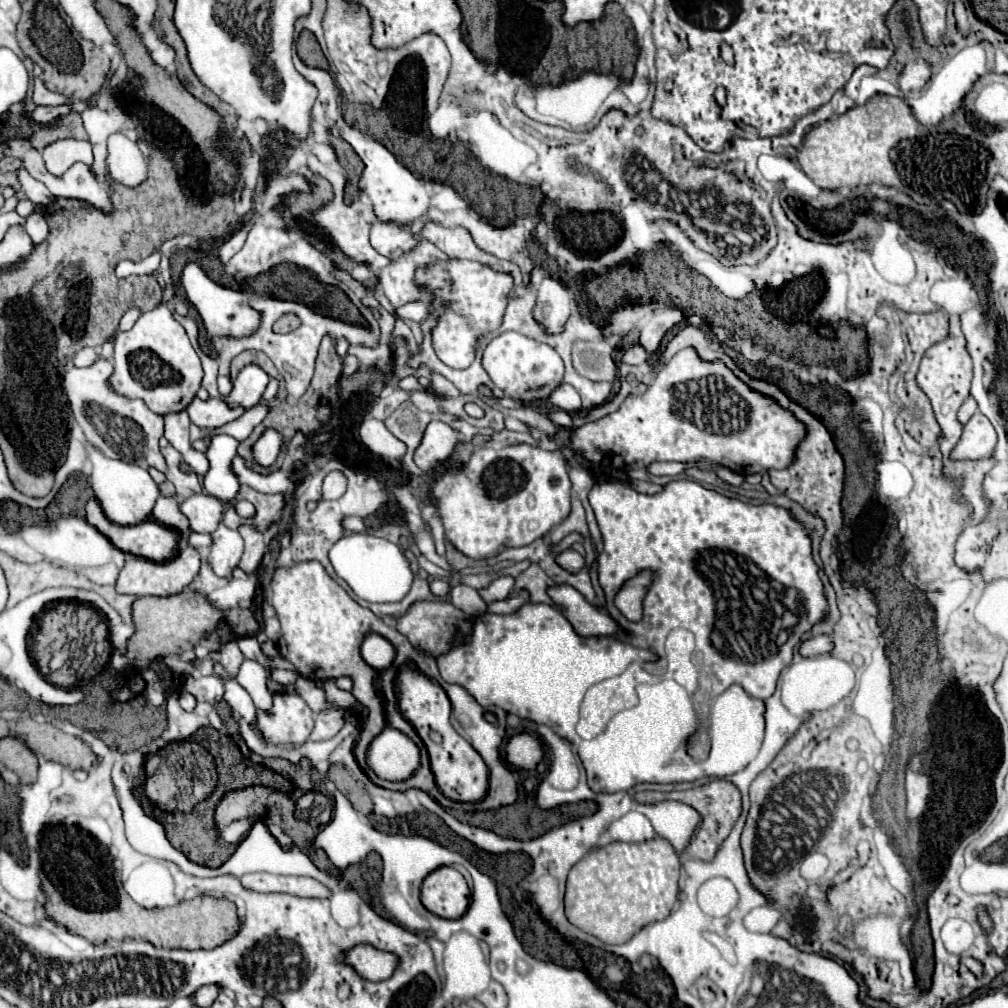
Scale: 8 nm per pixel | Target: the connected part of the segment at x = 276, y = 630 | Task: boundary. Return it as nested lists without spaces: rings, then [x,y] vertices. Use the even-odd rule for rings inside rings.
[[[268,618],[268,620],[264,622],[264,632],[266,632],[268,640],[276,642],[276,640],[280,638],[280,624],[278,624],[278,620],[276,620],[276,618]]]

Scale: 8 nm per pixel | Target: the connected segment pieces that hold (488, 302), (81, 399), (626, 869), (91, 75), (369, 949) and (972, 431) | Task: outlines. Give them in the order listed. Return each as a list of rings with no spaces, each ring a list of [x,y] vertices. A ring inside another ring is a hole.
[[[448,260],[436,262],[430,268],[416,270],[416,280],[420,284],[432,284],[454,302],[434,328],[432,344],[444,364],[452,368],[468,368],[474,360],[476,340],[488,330],[492,330],[492,324],[498,324],[502,320],[502,312],[514,296],[512,274],[496,272],[490,266],[474,260]],[[466,322],[470,328],[466,328]]]
[[[98,358],[98,362],[90,368],[74,368],[70,366],[64,374],[64,390],[72,408],[72,414],[80,428],[84,430],[86,440],[104,452],[108,458],[116,458],[128,464],[136,464],[144,470],[158,468],[162,472],[168,470],[168,464],[160,450],[160,438],[164,432],[162,416],[152,412],[142,400],[130,400],[120,396],[110,386],[110,376],[114,372],[112,362]]]
[[[664,838],[642,844],[612,842],[588,852],[568,874],[566,916],[606,944],[622,944],[650,922],[664,920],[678,900],[680,858]]]
[[[78,42],[84,54],[84,66],[78,74],[62,74],[58,70],[50,70],[50,66],[44,62],[46,76],[42,78],[46,88],[52,92],[58,92],[66,98],[78,98],[88,100],[94,92],[98,92],[110,72],[110,58],[96,46],[96,44],[82,44]]]
[[[356,944],[344,950],[344,962],[350,964],[364,980],[382,982],[394,974],[398,966],[398,956],[372,944]]]
[[[976,412],[970,422],[966,424],[964,428],[964,436],[960,440],[960,444],[956,446],[956,450],[952,452],[952,458],[956,460],[966,460],[966,458],[984,458],[984,456],[990,456],[996,448],[996,430],[994,426],[990,424],[990,420]]]

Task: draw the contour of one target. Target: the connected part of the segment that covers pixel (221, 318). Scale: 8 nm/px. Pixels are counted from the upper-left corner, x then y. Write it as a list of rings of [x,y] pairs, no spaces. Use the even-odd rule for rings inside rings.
[[[190,262],[190,264],[184,266],[182,286],[186,290],[186,298],[190,300],[190,304],[202,316],[204,328],[206,328],[206,332],[208,332],[210,338],[222,338],[222,336],[226,336],[226,338],[248,338],[248,336],[252,336],[260,328],[262,314],[258,310],[254,310],[244,300],[244,292],[216,284],[214,280],[210,280],[202,272],[202,268],[198,264]]]

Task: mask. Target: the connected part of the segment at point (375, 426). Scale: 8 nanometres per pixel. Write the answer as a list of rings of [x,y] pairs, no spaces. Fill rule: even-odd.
[[[366,418],[360,426],[360,440],[364,446],[368,446],[370,452],[390,458],[390,460],[402,460],[406,454],[406,444],[398,440],[384,422],[376,418]]]

